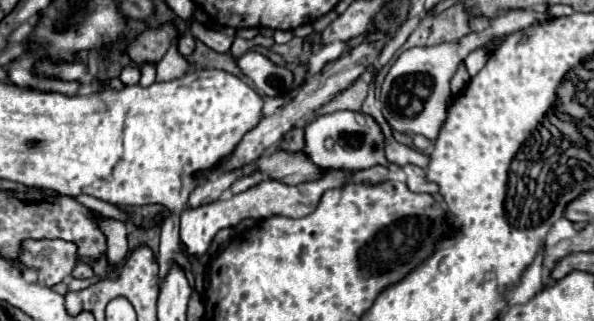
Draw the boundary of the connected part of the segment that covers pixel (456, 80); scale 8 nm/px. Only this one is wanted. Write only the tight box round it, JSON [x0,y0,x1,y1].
[451,67,469,95]

